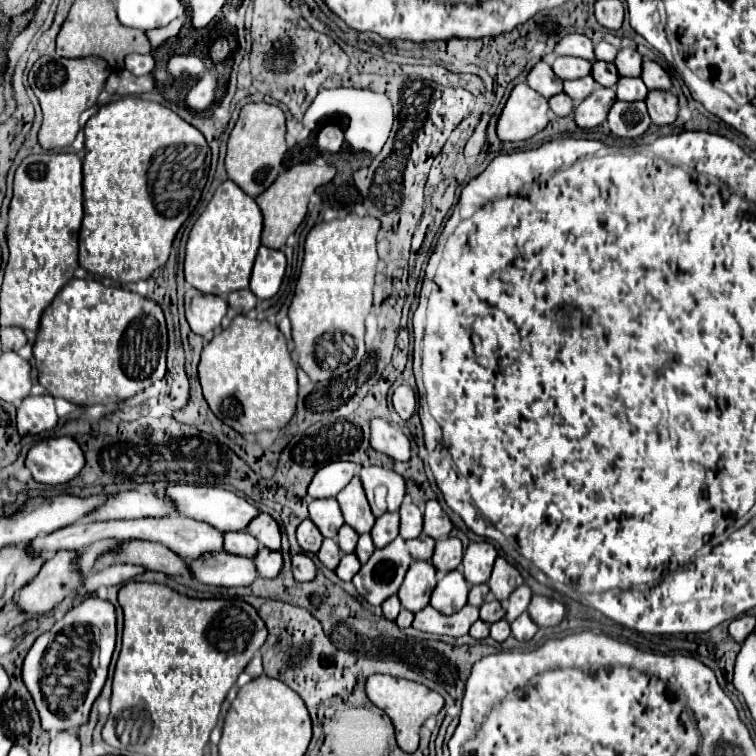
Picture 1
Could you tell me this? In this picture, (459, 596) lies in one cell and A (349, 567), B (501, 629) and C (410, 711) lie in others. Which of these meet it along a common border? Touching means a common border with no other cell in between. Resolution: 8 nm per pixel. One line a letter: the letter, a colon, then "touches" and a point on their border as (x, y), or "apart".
A: apart
B: apart
C: apart

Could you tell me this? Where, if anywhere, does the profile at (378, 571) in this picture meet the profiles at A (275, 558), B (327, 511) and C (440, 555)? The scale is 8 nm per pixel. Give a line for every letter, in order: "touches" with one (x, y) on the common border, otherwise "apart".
A: apart
B: apart
C: apart

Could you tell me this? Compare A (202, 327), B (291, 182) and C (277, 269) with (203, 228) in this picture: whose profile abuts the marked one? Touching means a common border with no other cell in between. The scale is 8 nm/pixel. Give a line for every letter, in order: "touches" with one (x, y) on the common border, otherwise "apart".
A: touches (206, 292)
B: touches (262, 220)
C: touches (252, 266)

